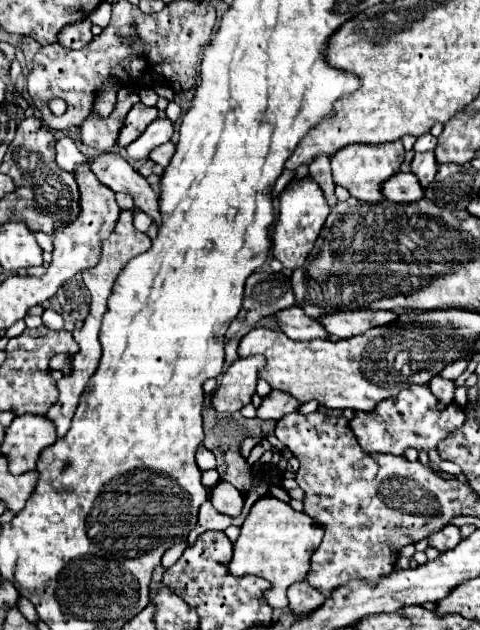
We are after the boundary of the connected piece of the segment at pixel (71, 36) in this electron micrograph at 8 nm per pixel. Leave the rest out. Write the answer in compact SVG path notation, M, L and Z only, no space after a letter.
M89 18L77 22L77 24L69 24L59 32L59 42L67 48L79 50L91 42L94 35L91 31L92 23Z

